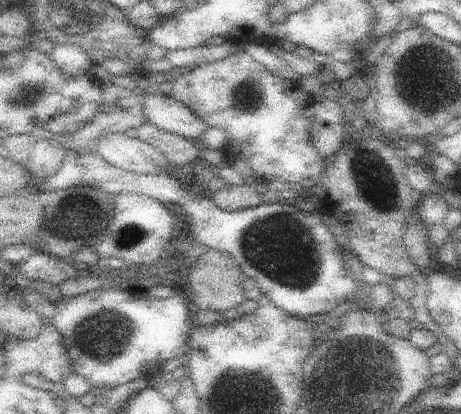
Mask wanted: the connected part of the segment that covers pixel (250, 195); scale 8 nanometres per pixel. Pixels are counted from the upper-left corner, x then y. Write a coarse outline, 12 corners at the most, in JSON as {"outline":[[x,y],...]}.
{"outline":[[230,185],[215,193],[224,211],[261,204],[262,188]]}

